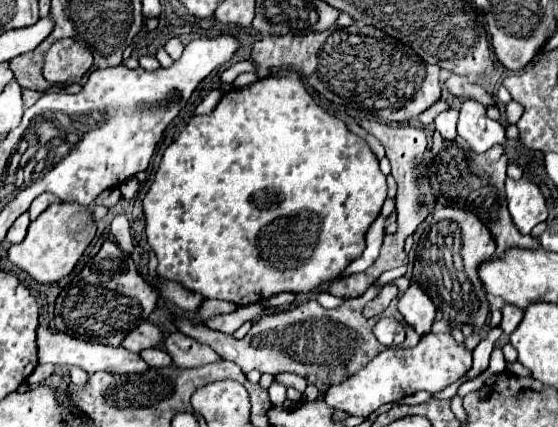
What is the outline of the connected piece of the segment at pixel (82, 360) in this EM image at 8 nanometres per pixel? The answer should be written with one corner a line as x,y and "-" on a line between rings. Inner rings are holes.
38,327
38,363
54,363
54,365
78,365
86,373
96,373
96,371
110,371
118,375
126,373
144,373
148,365
142,361
138,353
130,353
124,347
112,347
112,345
102,345
102,343
92,343
92,341
82,341
76,337
70,337
64,331
58,329
48,329
48,327

